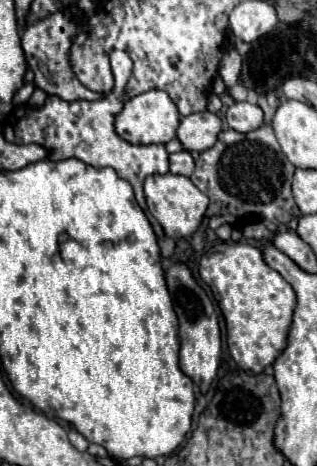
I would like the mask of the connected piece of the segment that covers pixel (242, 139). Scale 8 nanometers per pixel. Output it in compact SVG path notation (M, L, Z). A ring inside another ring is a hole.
M261 125L251 133L237 133L233 129L221 131L219 141L201 153L197 159L197 167L191 175L193 185L209 197L209 209L205 217L215 215L233 215L237 219L255 221L265 217L267 221L289 225L299 213L291 213L295 207L291 195L291 179L293 179L295 165L287 161L281 153L281 147L275 139L271 125ZM277 161L277 163L275 163Z

